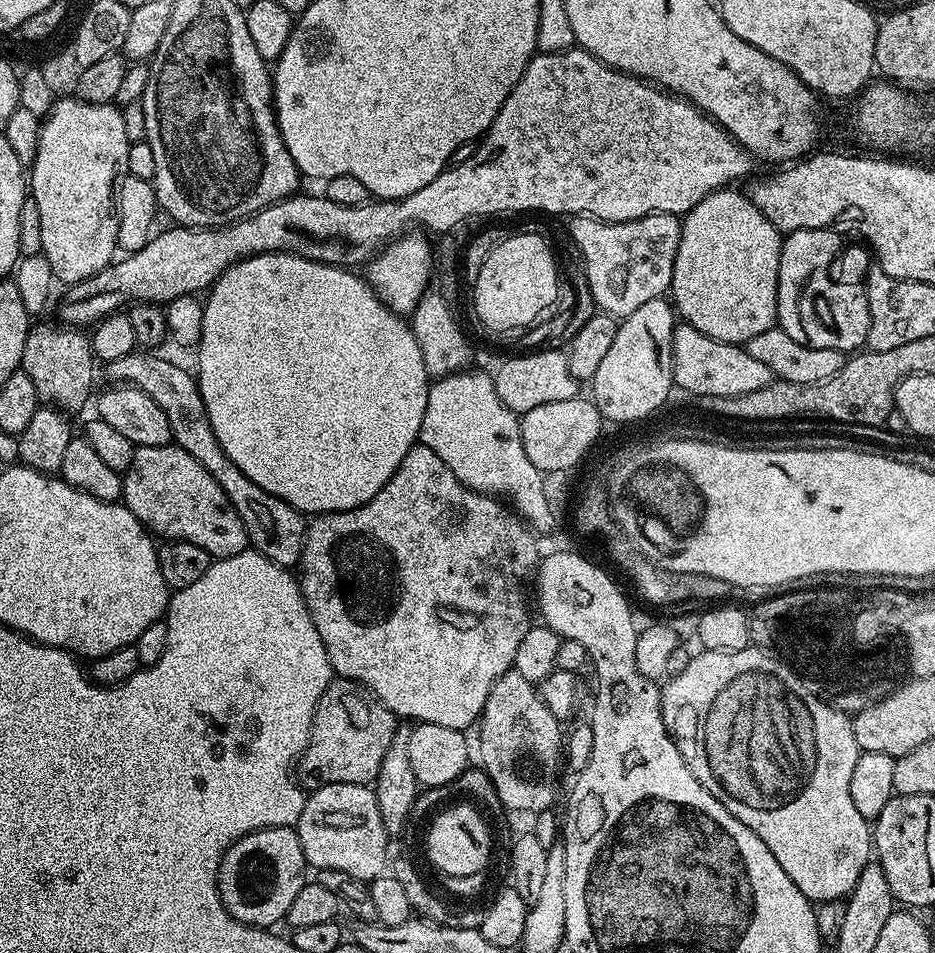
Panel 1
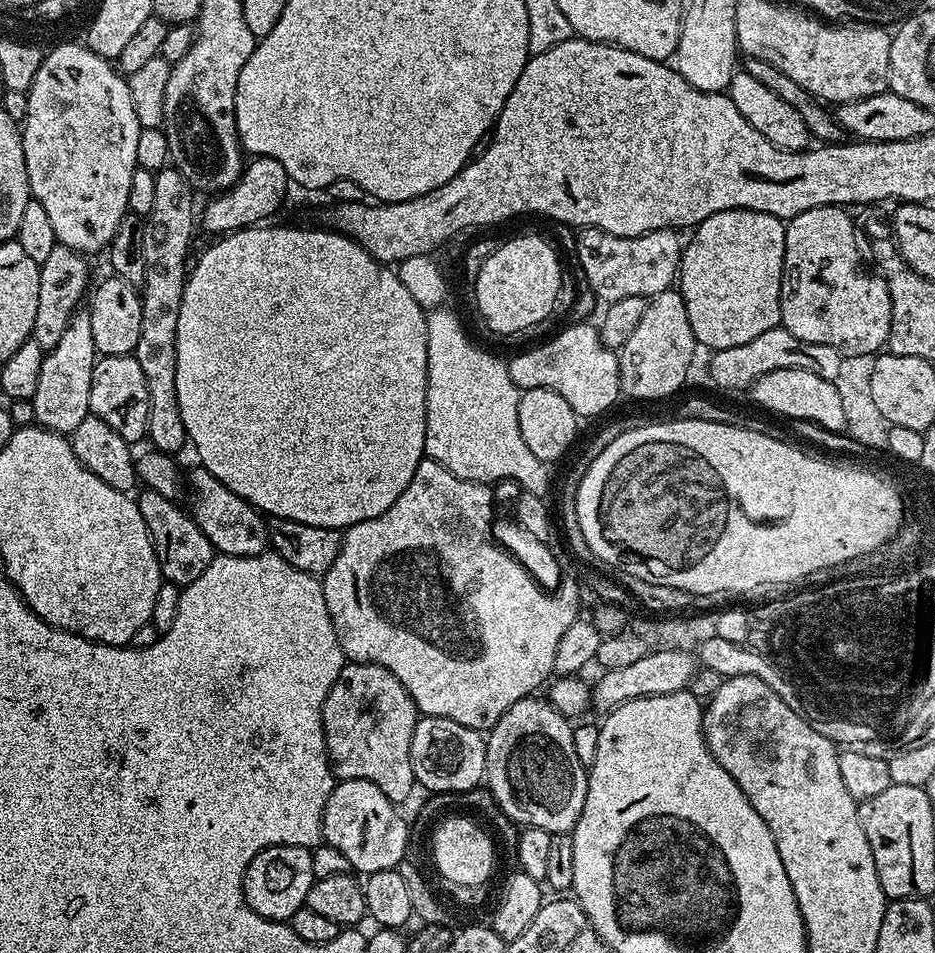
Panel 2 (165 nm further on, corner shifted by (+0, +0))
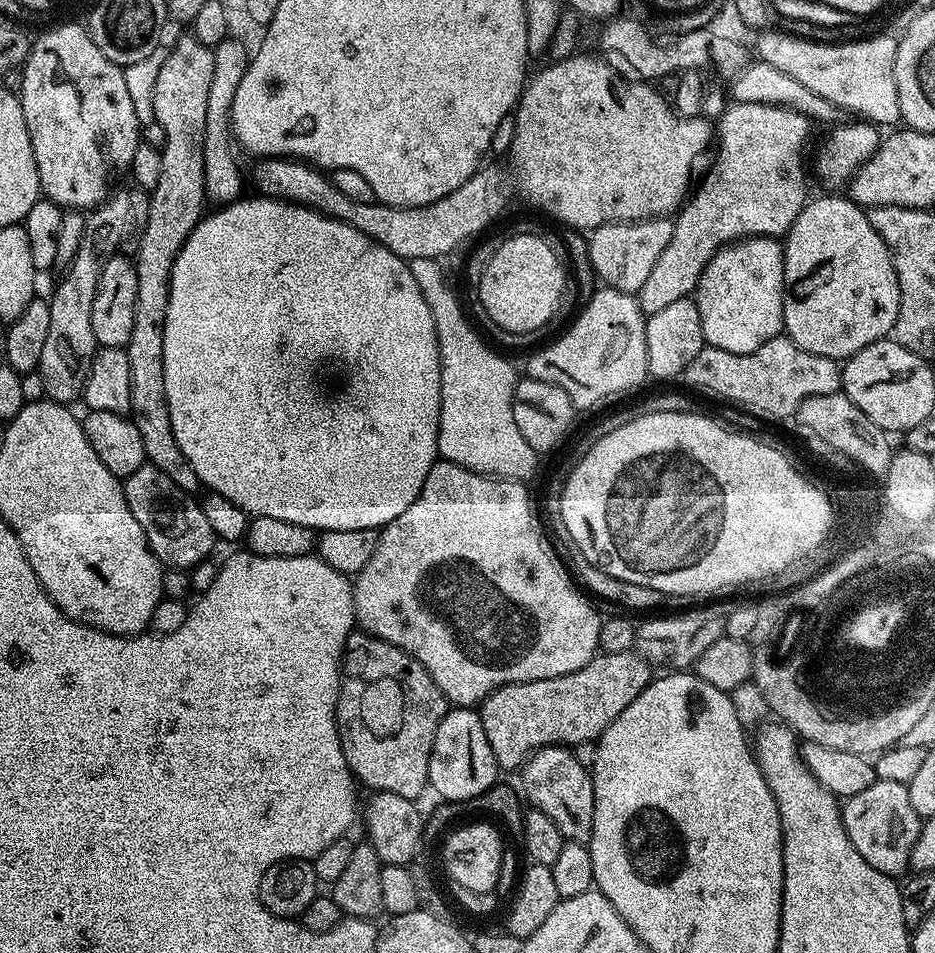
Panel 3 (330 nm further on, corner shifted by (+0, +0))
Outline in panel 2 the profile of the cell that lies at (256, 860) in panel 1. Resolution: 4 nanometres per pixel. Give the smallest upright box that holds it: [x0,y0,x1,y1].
[244,844,315,922]

